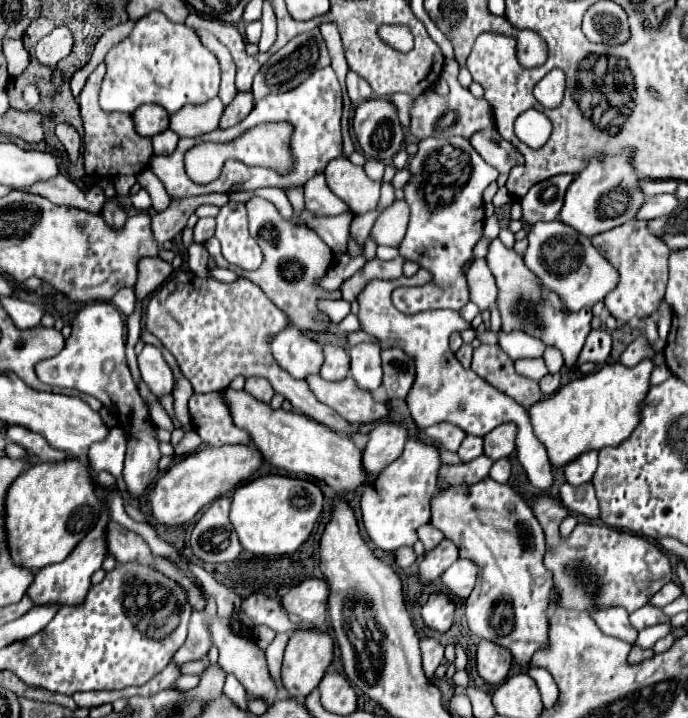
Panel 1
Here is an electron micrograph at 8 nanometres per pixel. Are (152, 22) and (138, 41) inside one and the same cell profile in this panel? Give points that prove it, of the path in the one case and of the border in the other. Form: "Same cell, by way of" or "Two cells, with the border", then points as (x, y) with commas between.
Same cell, by way of (140, 29)

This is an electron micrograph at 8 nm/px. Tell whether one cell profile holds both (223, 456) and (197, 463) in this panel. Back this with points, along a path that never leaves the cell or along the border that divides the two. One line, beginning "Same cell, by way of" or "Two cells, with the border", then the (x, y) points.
Same cell, by way of (210, 458)

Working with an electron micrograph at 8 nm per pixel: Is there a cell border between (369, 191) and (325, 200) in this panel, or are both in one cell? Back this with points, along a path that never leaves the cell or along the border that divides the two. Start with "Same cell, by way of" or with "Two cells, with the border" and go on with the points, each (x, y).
Two cells, with the border (324, 173), (329, 189), (331, 189), (331, 191), (335, 193), (337, 197), (339, 197), (339, 199), (342, 199), (350, 207), (350, 212)

